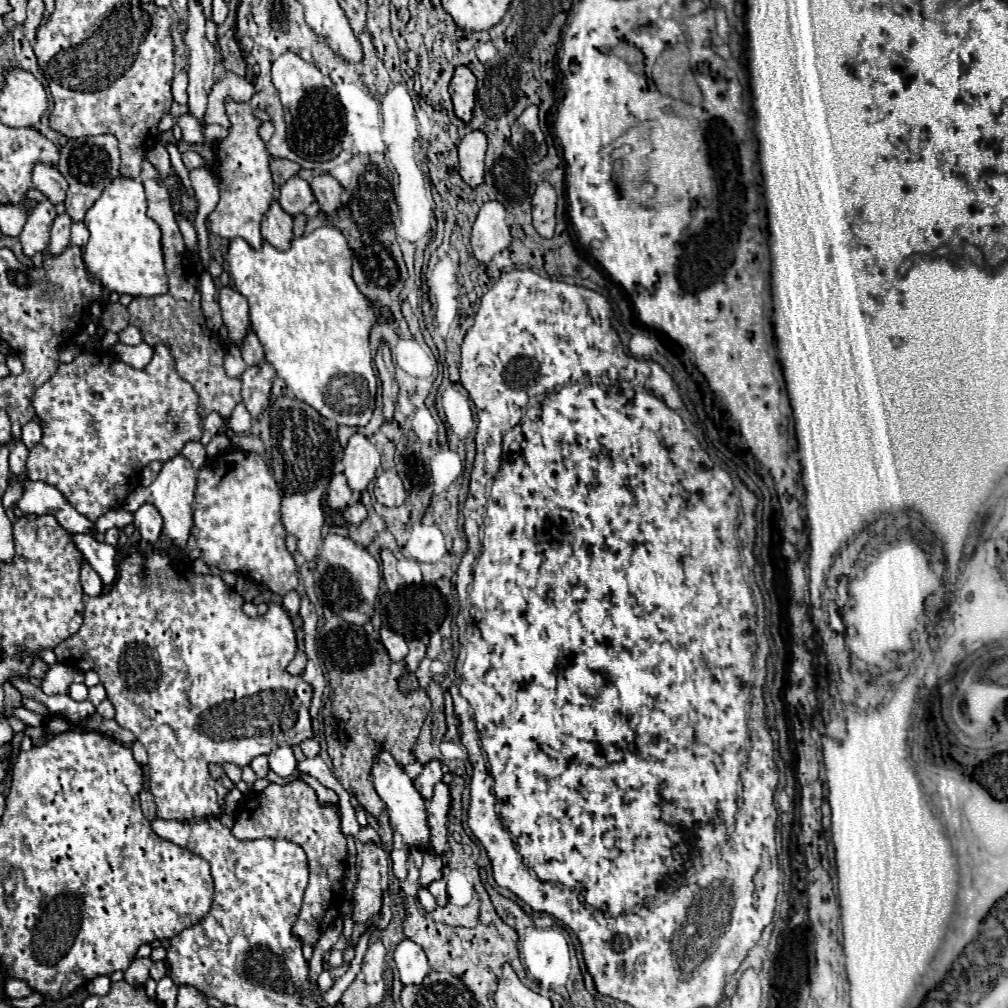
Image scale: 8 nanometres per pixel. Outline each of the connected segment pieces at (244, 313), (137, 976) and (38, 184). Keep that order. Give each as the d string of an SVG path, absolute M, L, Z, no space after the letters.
M222 287L218 303L222 307L222 319L228 329L230 341L240 345L244 341L244 335L248 335L248 327L250 327L248 301L238 291L230 287Z
M146 957L146 959L134 959L130 963L130 967L124 971L124 981L132 987L144 987L146 981L148 981L148 971L152 967L152 959Z
M36 165L32 171L32 187L38 189L52 205L58 205L64 201L68 183L56 167Z

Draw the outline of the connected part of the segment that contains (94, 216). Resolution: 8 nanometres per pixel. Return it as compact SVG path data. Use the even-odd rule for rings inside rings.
M112 181L88 209L84 225L90 231L90 239L82 253L84 265L108 291L116 291L120 295L128 293L132 297L154 297L168 291L160 227L146 217L146 195L140 181Z

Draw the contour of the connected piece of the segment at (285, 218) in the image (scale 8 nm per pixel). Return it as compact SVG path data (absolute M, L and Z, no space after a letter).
M272 201L270 209L264 213L262 237L276 249L288 249L292 241L292 217L278 205L278 201Z

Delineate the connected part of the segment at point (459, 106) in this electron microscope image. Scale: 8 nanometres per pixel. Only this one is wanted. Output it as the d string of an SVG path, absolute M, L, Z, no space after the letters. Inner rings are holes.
M458 67L450 83L450 95L456 117L466 125L472 121L474 89L476 89L476 77L472 75L472 71L468 67Z

